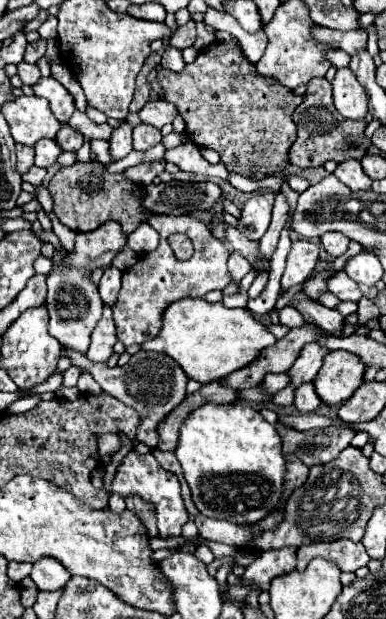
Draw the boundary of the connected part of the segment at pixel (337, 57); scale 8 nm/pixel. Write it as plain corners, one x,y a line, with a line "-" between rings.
341,50
328,51
326,57
337,68
347,67
351,60
351,56

